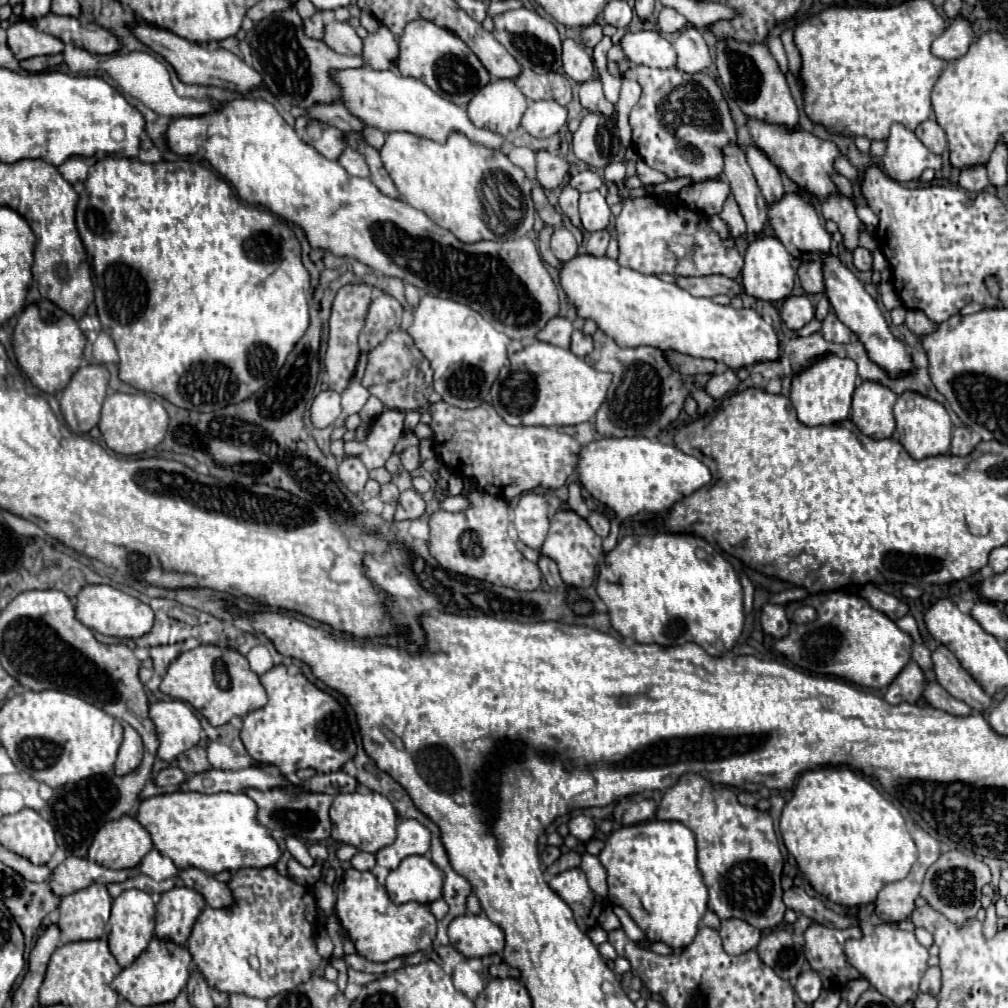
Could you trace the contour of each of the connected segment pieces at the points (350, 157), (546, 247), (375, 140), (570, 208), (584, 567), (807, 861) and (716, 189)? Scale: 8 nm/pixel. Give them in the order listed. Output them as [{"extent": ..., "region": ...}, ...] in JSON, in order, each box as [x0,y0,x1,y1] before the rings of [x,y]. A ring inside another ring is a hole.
[{"extent":[338,147,370,177],"region":[[[346,147],[346,149],[340,153],[338,163],[340,163],[350,175],[356,175],[356,177],[370,177],[370,171],[368,171],[368,165],[366,165],[364,157],[362,157],[358,151],[350,149],[350,147]]]},{"extent":[538,227,560,267],"region":[[[542,227],[540,233],[538,233],[538,249],[540,249],[540,255],[544,261],[548,261],[552,267],[560,267],[560,261],[552,255],[550,251],[550,235],[552,235],[552,227]]]},{"extent":[362,127,384,149],"region":[[[364,127],[362,129],[362,137],[372,145],[372,147],[376,147],[376,149],[380,149],[382,145],[384,145],[384,133],[382,131],[378,131],[378,129],[374,129],[374,127]]]},{"extent":[560,185,582,229],"region":[[[570,185],[562,187],[562,193],[560,193],[560,211],[572,221],[574,227],[582,229],[580,215],[578,215],[578,191],[574,187],[570,187]]]},{"extent":[542,509,602,587],"region":[[[558,509],[550,519],[550,533],[542,547],[542,553],[556,561],[560,577],[566,585],[572,587],[590,587],[594,583],[596,565],[602,557],[602,539],[588,527],[586,519],[582,519],[572,509]]]},{"extent":[780,767,918,907],"region":[[[822,767],[800,775],[792,799],[784,805],[780,817],[780,833],[788,853],[796,859],[800,871],[810,881],[814,891],[832,903],[860,907],[874,903],[878,891],[886,883],[904,879],[914,865],[918,851],[910,835],[910,825],[916,822],[905,821],[899,806],[893,805],[862,775],[848,767]]]},{"extent":[682,179,730,217],"region":[[[708,179],[682,187],[682,203],[704,217],[712,217],[722,211],[728,193],[730,187],[726,181]]]}]

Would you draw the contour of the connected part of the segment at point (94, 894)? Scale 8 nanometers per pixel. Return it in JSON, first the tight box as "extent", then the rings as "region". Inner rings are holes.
{"extent":[58,883,110,943],"region":[[[92,883],[60,901],[58,927],[62,931],[62,943],[100,939],[110,917],[110,903],[106,885]]]}

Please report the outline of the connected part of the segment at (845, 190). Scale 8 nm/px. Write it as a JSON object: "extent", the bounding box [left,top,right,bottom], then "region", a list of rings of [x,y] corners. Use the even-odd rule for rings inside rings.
{"extent":[832,173,853,200],"region":[[[835,173],[832,179],[841,193],[853,200],[853,189],[850,181],[839,173]]]}

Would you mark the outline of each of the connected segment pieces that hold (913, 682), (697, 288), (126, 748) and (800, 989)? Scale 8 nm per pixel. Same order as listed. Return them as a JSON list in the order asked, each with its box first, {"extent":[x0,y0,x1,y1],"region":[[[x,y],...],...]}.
[{"extent":[884,661,926,703],"region":[[[910,661],[908,667],[904,667],[904,671],[900,671],[900,675],[888,685],[884,699],[888,699],[888,703],[916,703],[922,699],[924,681],[926,679],[922,675],[922,669],[914,661]]]},{"extent":[676,275,742,297],"region":[[[708,275],[708,277],[678,277],[676,281],[682,289],[688,289],[694,297],[716,297],[716,295],[728,295],[728,297],[740,297],[742,287],[736,279],[724,277],[724,275]]]},{"extent":[116,725,142,775],"region":[[[130,725],[124,727],[124,743],[118,751],[118,761],[116,761],[116,775],[126,775],[130,771],[134,771],[140,761],[142,761],[142,739],[138,735],[138,731]]]},{"extent":[794,969,822,1003],"region":[[[810,969],[810,971],[802,971],[802,973],[798,975],[798,981],[796,981],[794,989],[796,989],[798,997],[800,997],[804,1003],[814,1003],[814,1001],[818,999],[818,995],[820,995],[822,981],[820,981],[820,977],[818,977],[816,971],[812,971],[812,969]]]}]

